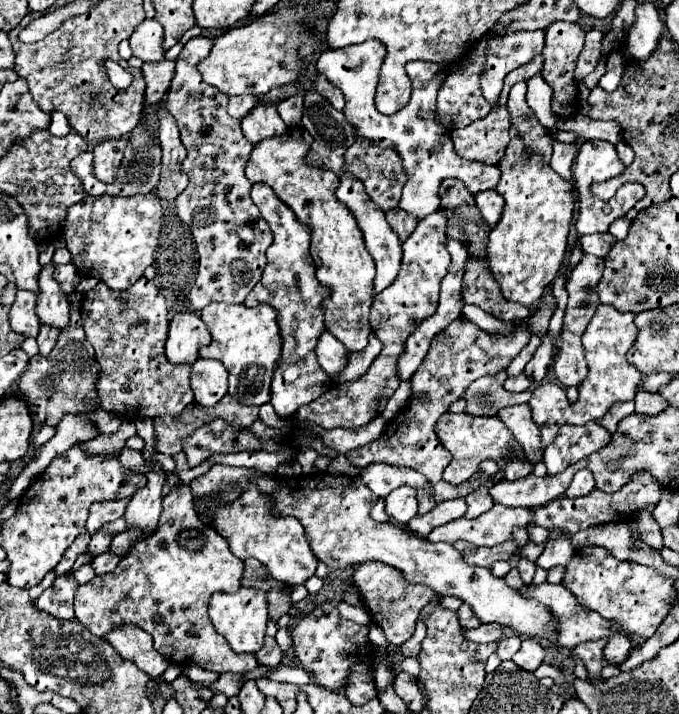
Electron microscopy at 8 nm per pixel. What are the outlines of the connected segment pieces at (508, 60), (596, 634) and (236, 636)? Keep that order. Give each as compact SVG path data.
M519 31L493 39L487 47L489 55L487 55L485 71L481 73L483 97L491 105L495 105L503 89L505 75L531 61L531 57L539 55L543 47L545 47L543 31Z
M531 583L529 587L521 587L519 593L527 599L535 599L543 605L547 605L555 617L555 639L557 639L557 645L559 647L575 647L583 641L595 641L595 639L601 639L601 637L607 637L609 631L607 629L615 629L621 633L621 627L613 621L605 621L599 613L593 613L591 609L587 607L581 607L575 597L563 587L563 585L549 585L549 583L543 583L543 585L535 585Z
M241 587L237 593L213 593L209 601L209 619L217 633L221 633L235 653L257 653L263 647L267 629L267 593L261 589Z

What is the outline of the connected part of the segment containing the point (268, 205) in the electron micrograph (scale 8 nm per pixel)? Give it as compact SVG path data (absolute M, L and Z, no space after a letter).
M253 183L251 199L259 207L261 217L269 223L273 233L273 243L267 249L267 265L263 269L261 281L255 289L245 297L247 307L255 307L261 303L269 303L279 313L279 331L283 337L283 349L279 357L279 365L273 373L271 383L271 405L279 417L291 417L301 405L315 401L331 387L331 377L321 369L315 357L317 337L323 333L323 309L321 301L329 295L323 285L319 285L315 277L313 259L309 255L311 229L303 225L287 205L275 197L275 191L269 185Z

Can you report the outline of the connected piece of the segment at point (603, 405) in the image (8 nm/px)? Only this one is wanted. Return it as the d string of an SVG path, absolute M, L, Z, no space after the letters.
M599 305L591 323L587 325L587 331L583 333L583 347L585 347L585 359L589 365L589 375L579 385L579 399L571 403L565 395L565 389L557 383L545 383L533 389L533 397L529 401L533 421L541 431L541 445L547 447L553 439L559 427L563 425L585 425L589 421L599 421L615 403L619 401L631 401L635 397L635 391L641 385L643 375L631 367L625 359L625 353L633 345L637 337L637 327L633 323L633 313L619 313L611 305Z

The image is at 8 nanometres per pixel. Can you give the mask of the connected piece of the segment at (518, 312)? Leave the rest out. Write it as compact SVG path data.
M469 259L465 265L465 277L463 277L463 301L467 305L477 305L483 311L503 319L521 323L529 317L529 309L519 303L509 303L501 291L499 285L493 281L493 275L489 271L487 263Z

